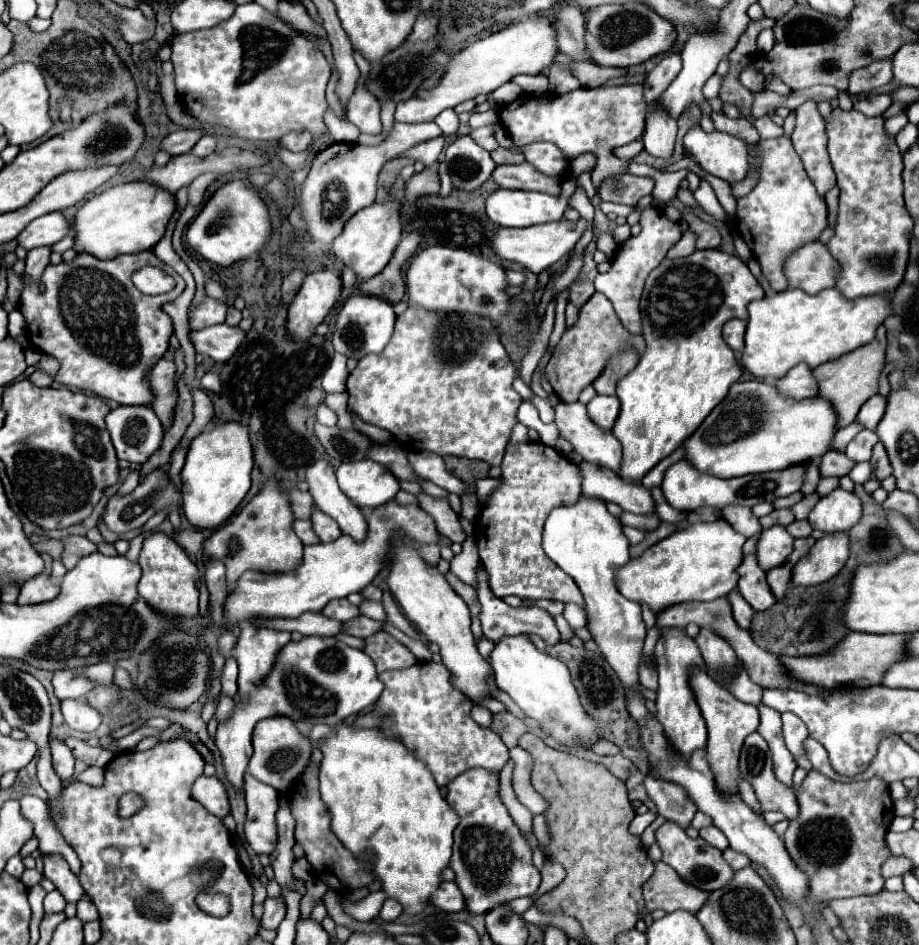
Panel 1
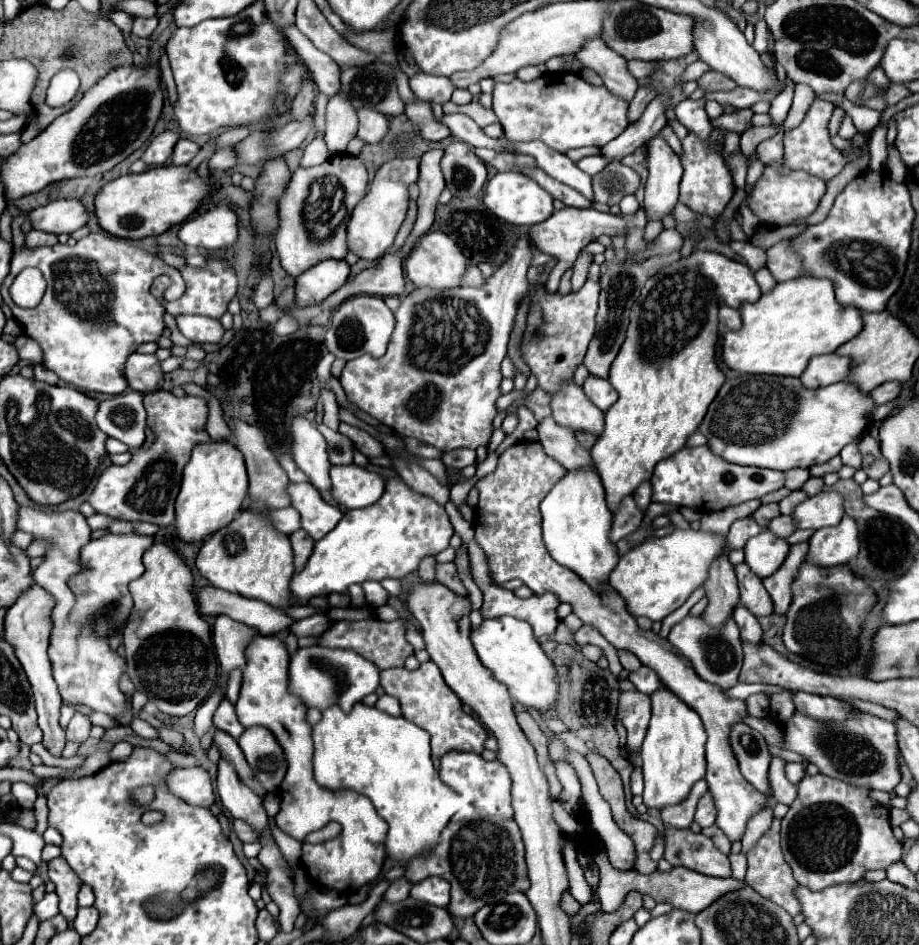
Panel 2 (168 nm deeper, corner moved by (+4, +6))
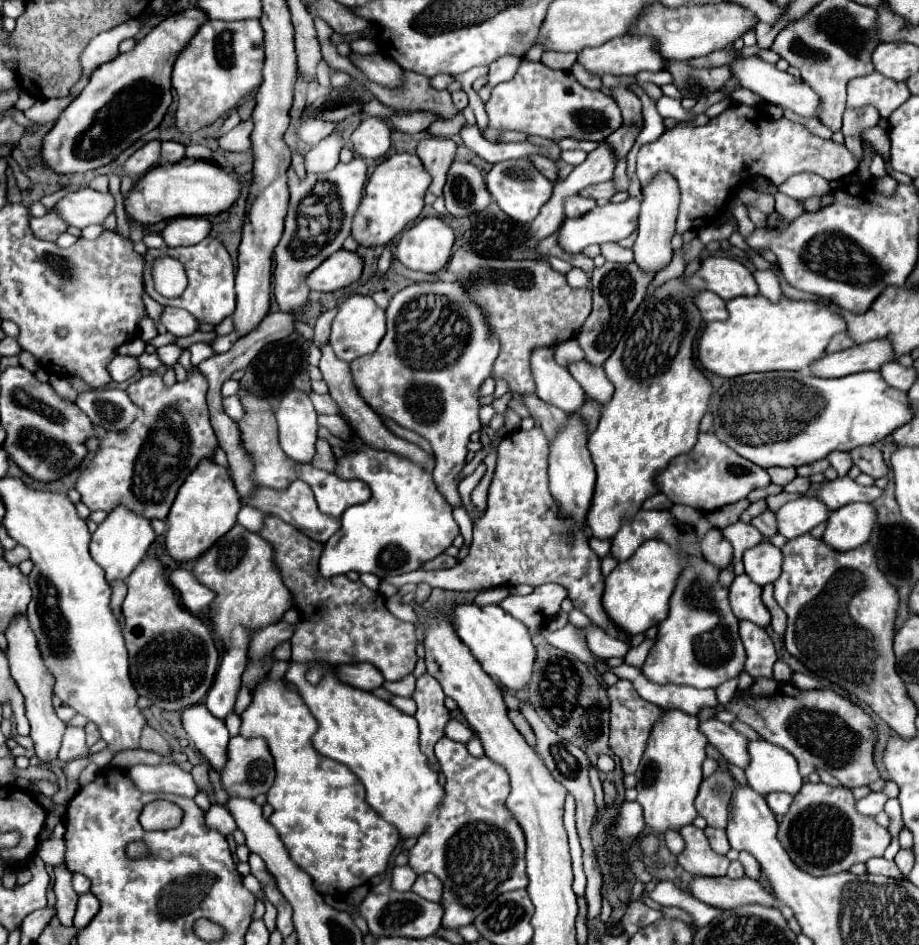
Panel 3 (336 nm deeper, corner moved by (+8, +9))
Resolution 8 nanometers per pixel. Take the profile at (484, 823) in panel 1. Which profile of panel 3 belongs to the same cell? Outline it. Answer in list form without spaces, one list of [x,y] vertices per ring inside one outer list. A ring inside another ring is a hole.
[[[443,737],[435,745],[435,757],[441,765],[441,773],[445,775],[445,799],[439,815],[427,827],[427,831],[417,839],[415,847],[409,849],[409,867],[421,873],[433,873],[443,881],[443,899],[441,905],[445,909],[443,927],[459,929],[463,925],[471,925],[473,919],[481,913],[481,909],[489,907],[497,895],[505,891],[515,891],[527,887],[525,873],[525,837],[517,821],[511,817],[505,807],[505,799],[509,795],[509,775],[507,771],[489,761],[489,757],[473,757],[469,755],[463,743],[451,741]]]

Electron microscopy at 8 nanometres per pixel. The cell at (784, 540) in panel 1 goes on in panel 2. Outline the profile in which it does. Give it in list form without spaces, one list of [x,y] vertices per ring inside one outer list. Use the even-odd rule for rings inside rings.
[[[763,530],[759,536],[753,536],[745,546],[745,564],[761,578],[771,576],[781,568],[789,552],[789,544],[769,530]]]

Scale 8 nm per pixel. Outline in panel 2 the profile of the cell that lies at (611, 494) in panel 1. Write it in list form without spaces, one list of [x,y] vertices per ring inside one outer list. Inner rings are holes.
[[[547,416],[545,420],[539,422],[537,432],[539,432],[539,442],[543,450],[567,470],[593,466],[591,454],[581,448],[571,428],[563,428],[551,416]]]

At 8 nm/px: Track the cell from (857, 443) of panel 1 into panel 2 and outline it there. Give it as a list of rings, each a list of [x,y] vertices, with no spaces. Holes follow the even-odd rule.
[[[847,444],[843,450],[841,450],[841,460],[845,466],[851,466],[851,468],[861,468],[861,454],[857,452],[857,444]]]

